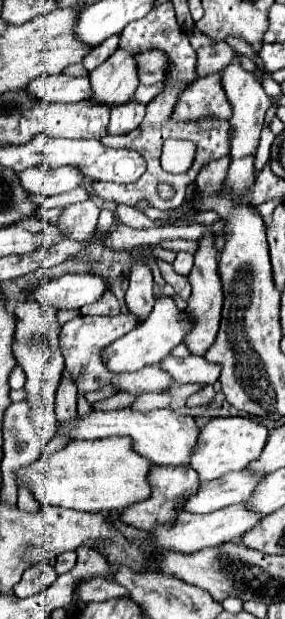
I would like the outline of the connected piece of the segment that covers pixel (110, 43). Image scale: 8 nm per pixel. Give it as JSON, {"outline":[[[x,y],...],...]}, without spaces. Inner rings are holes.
{"outline":[[[114,34],[114,36],[110,36],[106,42],[102,42],[102,46],[94,46],[94,50],[82,60],[82,66],[90,72],[90,70],[94,70],[96,66],[100,66],[106,58],[110,58],[112,54],[114,54],[114,50],[118,48],[118,34]]]}

